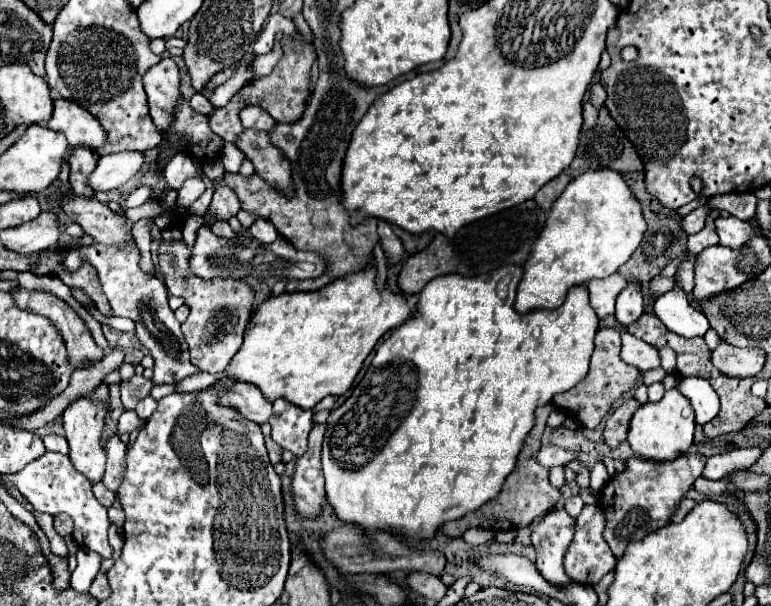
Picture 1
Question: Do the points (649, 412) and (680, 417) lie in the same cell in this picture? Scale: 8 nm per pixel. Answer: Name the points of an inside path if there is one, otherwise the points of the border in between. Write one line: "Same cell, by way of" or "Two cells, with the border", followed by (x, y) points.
Same cell, by way of (664, 415)

